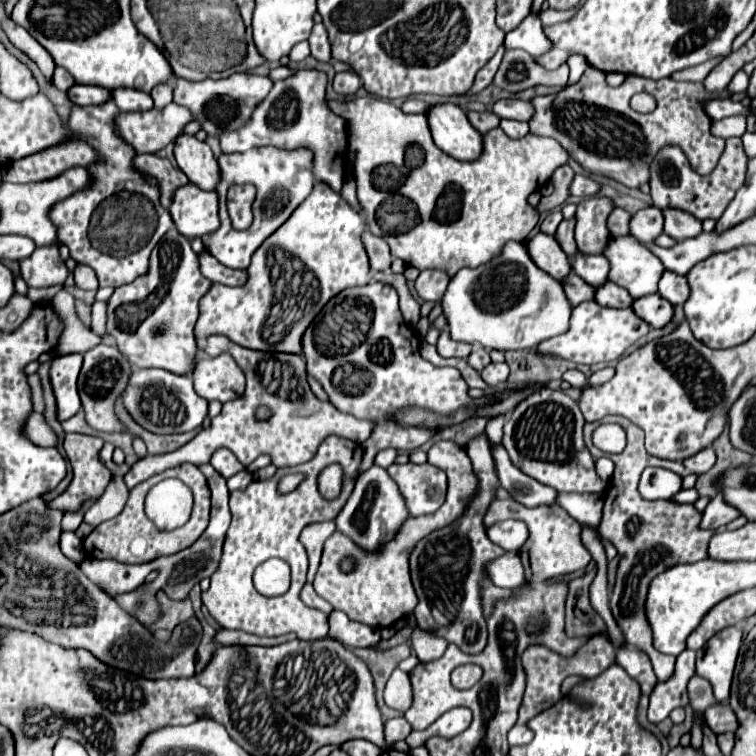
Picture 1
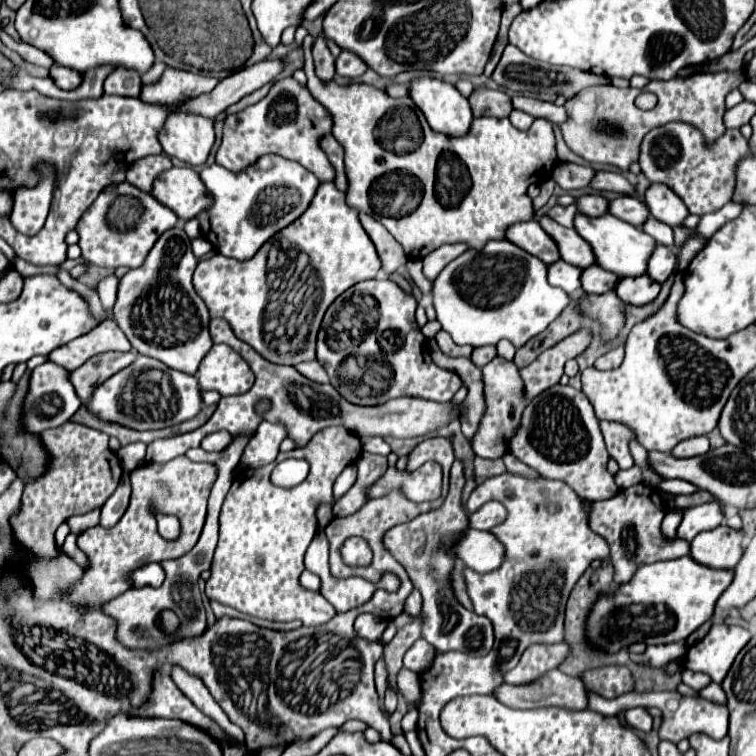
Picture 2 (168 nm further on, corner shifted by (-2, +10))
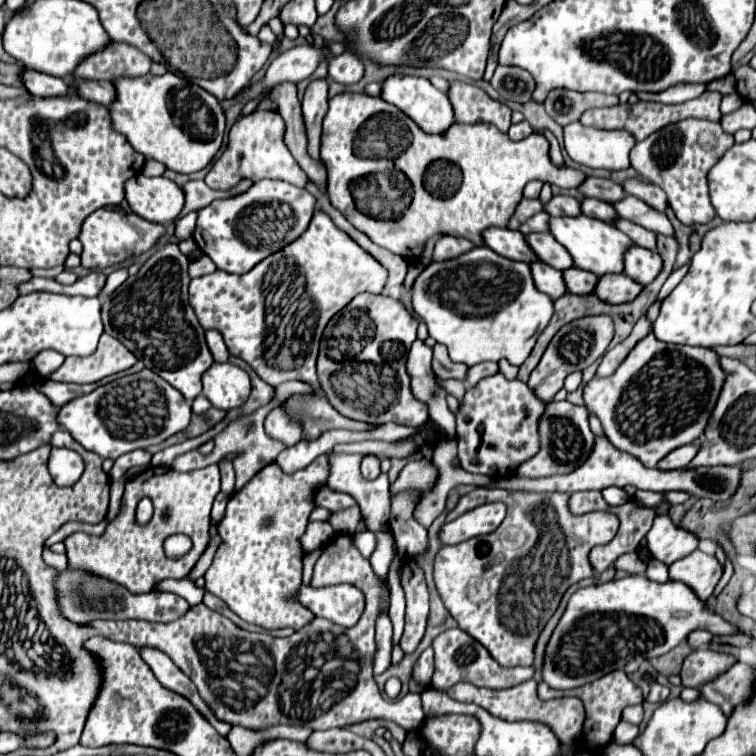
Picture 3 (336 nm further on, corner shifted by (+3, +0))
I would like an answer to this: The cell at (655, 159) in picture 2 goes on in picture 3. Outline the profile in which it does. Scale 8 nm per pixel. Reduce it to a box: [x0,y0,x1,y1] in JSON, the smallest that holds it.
[631,119,733,223]

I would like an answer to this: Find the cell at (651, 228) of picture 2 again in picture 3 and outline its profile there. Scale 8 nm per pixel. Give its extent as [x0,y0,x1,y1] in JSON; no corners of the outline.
[613,217,657,249]

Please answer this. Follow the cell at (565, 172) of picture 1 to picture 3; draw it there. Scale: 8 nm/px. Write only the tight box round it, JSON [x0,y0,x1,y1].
[579,177,625,205]

